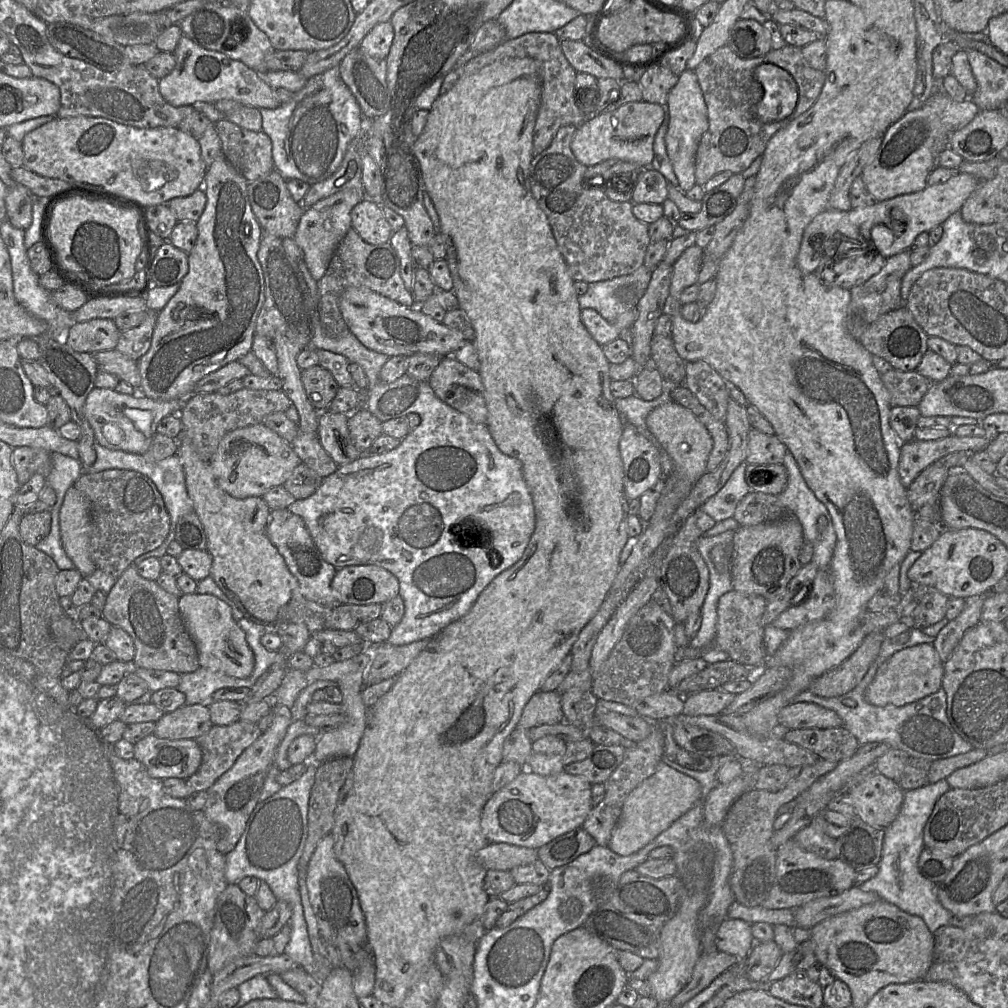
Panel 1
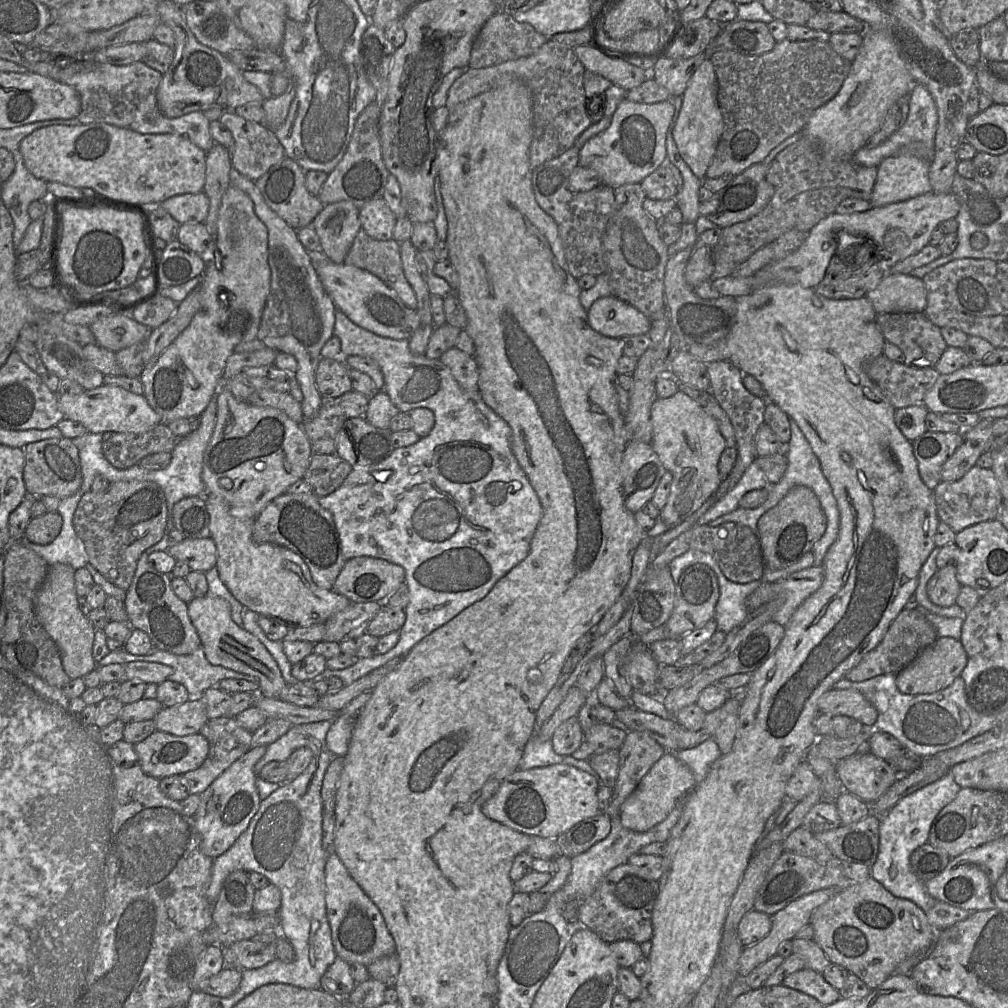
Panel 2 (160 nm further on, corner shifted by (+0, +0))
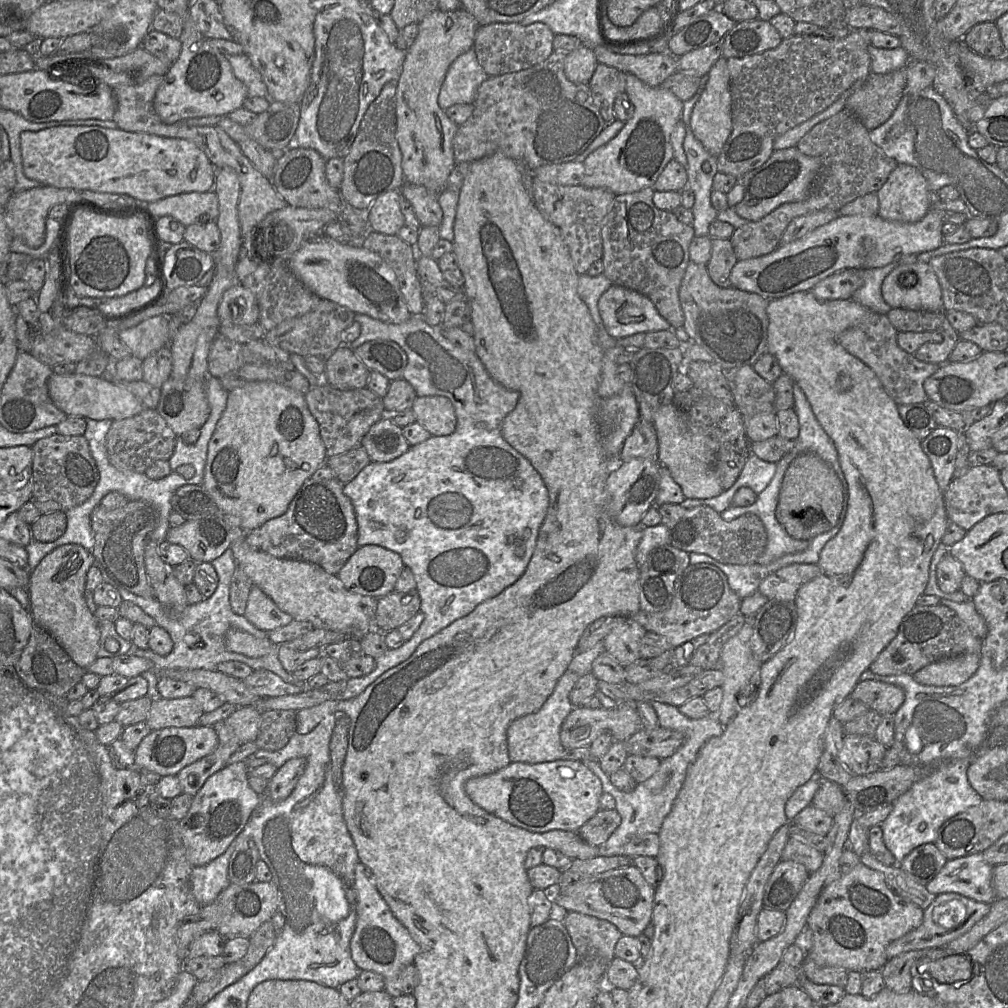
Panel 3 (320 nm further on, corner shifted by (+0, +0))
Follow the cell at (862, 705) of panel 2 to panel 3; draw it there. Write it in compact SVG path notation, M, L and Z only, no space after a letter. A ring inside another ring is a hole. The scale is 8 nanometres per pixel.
M875 680L860 681L850 695L882 716L894 715L905 700L902 688Z

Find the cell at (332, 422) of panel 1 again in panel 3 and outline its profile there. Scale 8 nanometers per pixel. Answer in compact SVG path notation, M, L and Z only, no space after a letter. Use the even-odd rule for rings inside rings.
M390 415L373 424L363 437L360 447L367 452L371 462L390 462L404 454L410 445L403 436L402 428L397 426Z

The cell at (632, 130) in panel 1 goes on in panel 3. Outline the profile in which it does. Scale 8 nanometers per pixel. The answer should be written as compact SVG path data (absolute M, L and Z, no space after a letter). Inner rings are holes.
M626 73L625 93L634 106L634 114L613 139L584 160L583 187L606 188L615 195L653 188L665 166L673 159L671 135L681 121L684 102L670 90L660 85L649 86L631 73Z

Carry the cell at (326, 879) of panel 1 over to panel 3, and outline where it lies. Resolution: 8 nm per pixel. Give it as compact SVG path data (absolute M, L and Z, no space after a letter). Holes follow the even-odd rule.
M358 862L355 866L355 881L352 889L352 906L356 912L355 930L350 940L351 956L360 970L370 970L380 974L384 978L386 992L393 998L403 994L399 975L408 964L412 964L419 951L418 944L410 935L408 929L396 918L389 905L371 881L371 870Z

